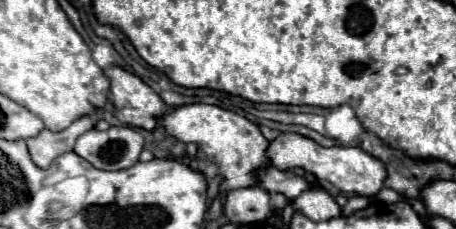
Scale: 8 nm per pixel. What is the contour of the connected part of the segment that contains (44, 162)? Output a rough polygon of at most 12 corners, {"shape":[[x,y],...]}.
{"shape":[[80,117],[64,131],[42,129],[26,139],[32,161],[46,169],[74,149],[94,117]]}

